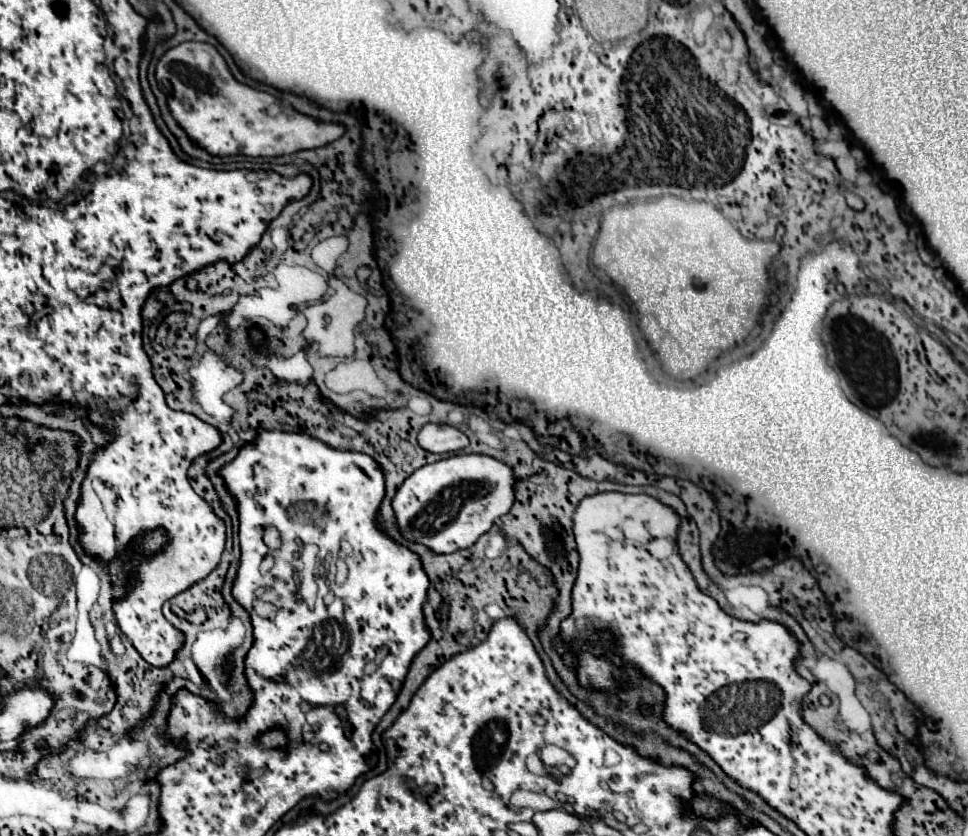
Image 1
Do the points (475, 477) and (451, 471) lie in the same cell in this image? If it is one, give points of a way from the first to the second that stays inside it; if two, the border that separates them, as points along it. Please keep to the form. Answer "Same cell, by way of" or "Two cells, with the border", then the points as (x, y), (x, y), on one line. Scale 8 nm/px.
Same cell, by way of (464, 475)

